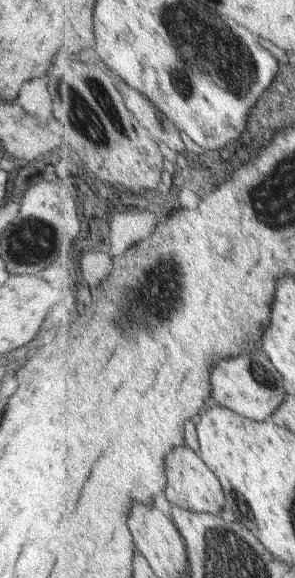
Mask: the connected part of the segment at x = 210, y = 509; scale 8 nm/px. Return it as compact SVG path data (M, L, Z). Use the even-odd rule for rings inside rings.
M180 446L180 448L172 450L172 456L168 456L166 468L168 468L168 488L164 495L172 506L184 507L205 514L220 514L222 512L222 506L227 502L223 484L202 456L198 456L192 448Z

